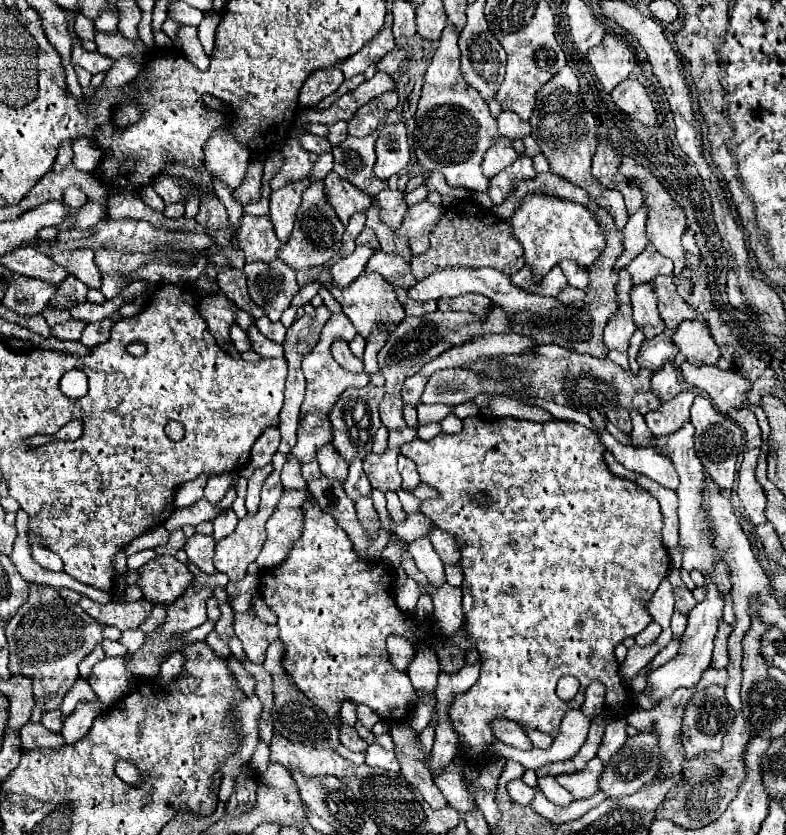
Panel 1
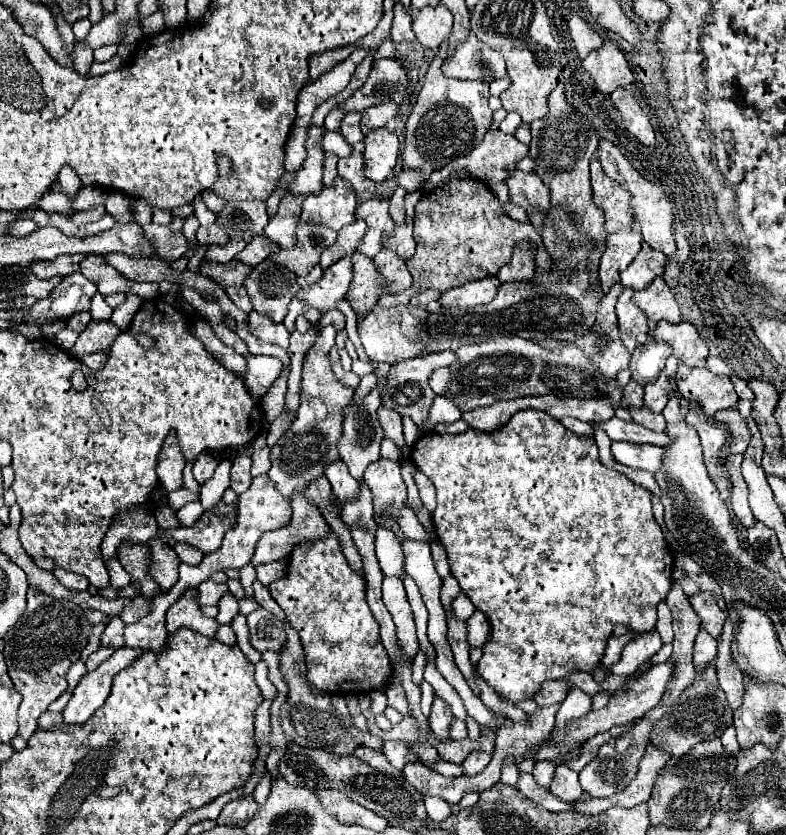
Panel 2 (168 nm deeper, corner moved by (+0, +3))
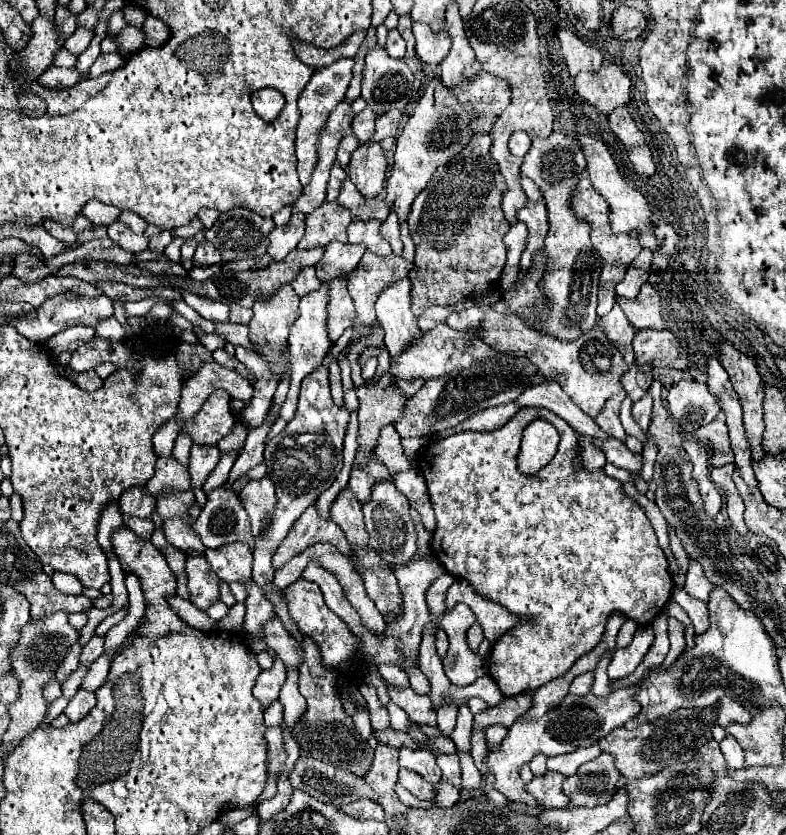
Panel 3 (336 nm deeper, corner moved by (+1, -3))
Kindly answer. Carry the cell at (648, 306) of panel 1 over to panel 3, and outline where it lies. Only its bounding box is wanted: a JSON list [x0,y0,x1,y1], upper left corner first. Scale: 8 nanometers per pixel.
[598,305,634,367]

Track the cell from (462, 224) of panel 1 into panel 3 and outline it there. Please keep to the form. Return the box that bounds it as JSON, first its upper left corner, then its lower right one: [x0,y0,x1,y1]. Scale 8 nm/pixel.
[408,133,510,317]

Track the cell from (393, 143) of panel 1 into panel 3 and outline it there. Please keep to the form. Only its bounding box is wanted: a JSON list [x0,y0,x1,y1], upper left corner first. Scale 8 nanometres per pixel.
[348,143,388,199]

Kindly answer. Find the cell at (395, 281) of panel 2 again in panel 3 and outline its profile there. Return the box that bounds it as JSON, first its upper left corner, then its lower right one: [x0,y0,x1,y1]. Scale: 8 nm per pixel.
[376,279,420,361]

